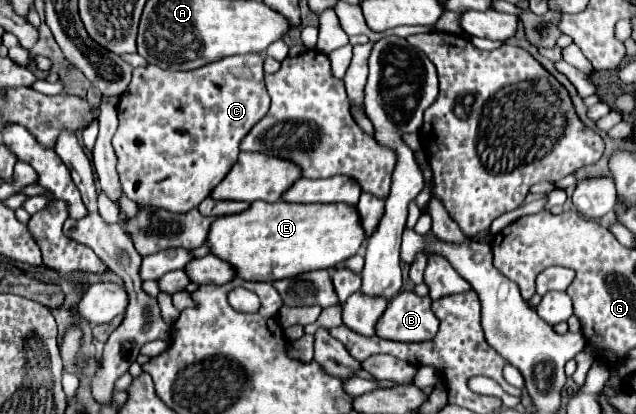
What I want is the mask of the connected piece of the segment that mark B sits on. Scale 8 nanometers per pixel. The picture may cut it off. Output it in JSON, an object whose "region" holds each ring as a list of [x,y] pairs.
{"region":[[[412,290],[398,292],[376,322],[376,336],[396,342],[432,340],[438,332],[438,318],[430,304],[430,296],[416,296]]]}

